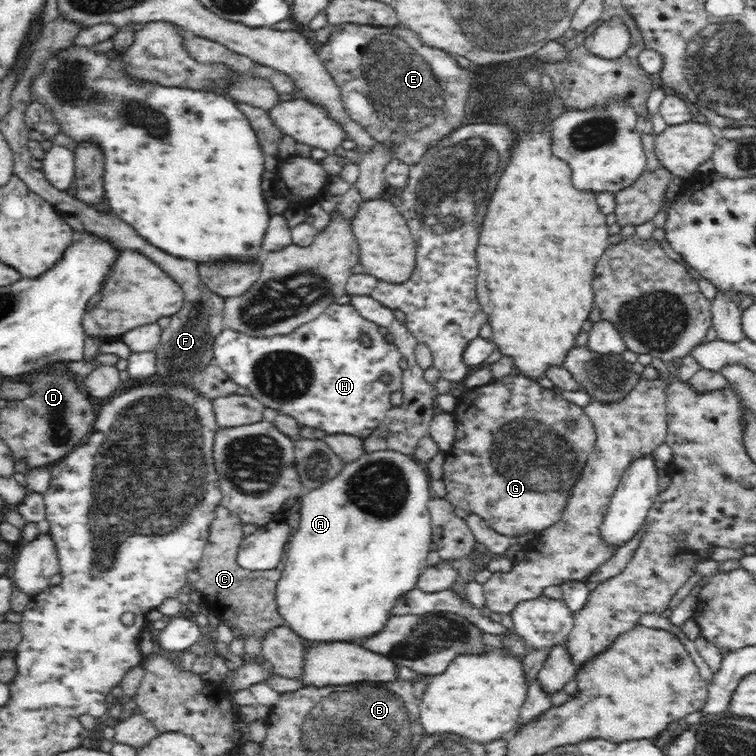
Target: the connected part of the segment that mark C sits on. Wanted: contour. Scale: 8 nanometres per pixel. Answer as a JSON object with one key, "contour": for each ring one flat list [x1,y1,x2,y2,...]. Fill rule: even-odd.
{"contour":[[223,505,216,506,212,528,207,534,210,538,202,559,196,566,195,572,200,576,189,584,190,588,201,594,201,603,212,614,235,632,242,640,255,638,262,642,264,636,278,626,284,624,284,618,277,613,275,602,275,584,280,578,280,567,270,570,254,570,242,567,237,561,240,544,244,538,242,521,234,512]]}

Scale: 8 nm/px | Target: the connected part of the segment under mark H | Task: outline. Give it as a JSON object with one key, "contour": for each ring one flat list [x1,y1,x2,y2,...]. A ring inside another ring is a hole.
{"contour":[[333,303,328,306,322,314,319,314,314,318,314,320,305,322,305,324,297,326,292,332,286,334,274,335,273,337,261,337,226,328,222,334,219,334,214,338,213,351,215,356,213,362,227,373,228,378,234,381,234,384,246,388,249,392,248,394,256,398,258,402,261,402,265,408,275,410,279,414,282,412,282,414,294,418,300,426,305,426,306,428,312,428,314,430,321,430,325,435,346,434,364,440,382,424,382,420,386,418,386,414,393,408,390,403,390,394,392,394,394,390,400,390,402,382,402,369,399,364,403,354,398,350,398,347,394,343,386,343,382,336,383,335,378,331,377,324,374,324,374,322,362,316,362,313,358,312,352,304,344,305],[362,338,370,338,372,345,364,346],[385,374,390,375,392,381,384,382,380,380,380,377]]}

